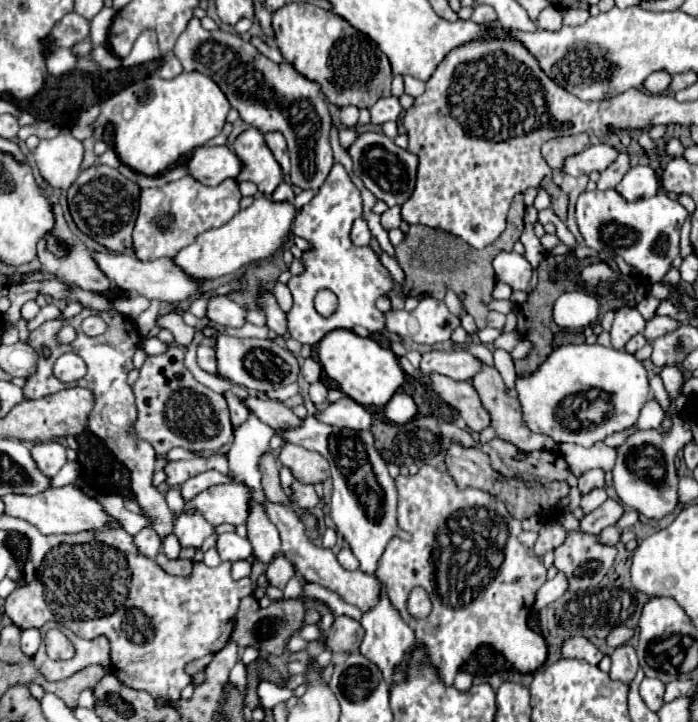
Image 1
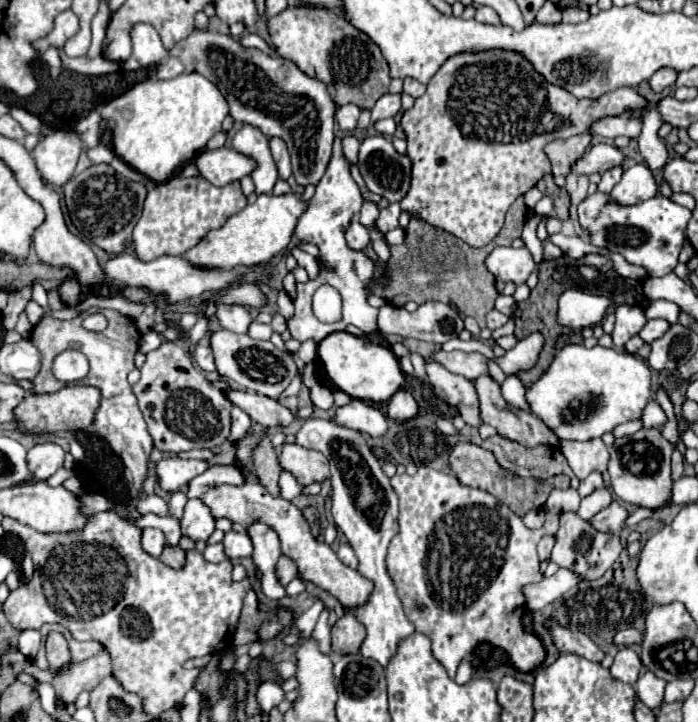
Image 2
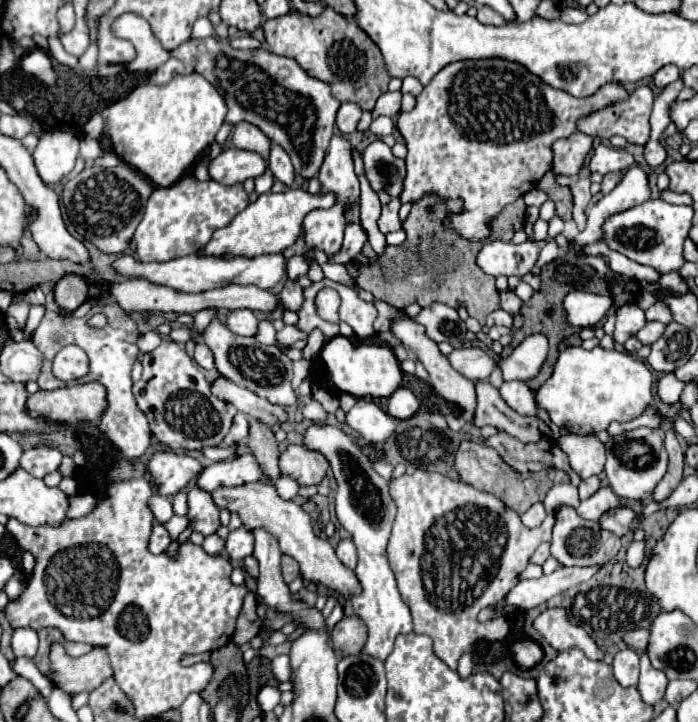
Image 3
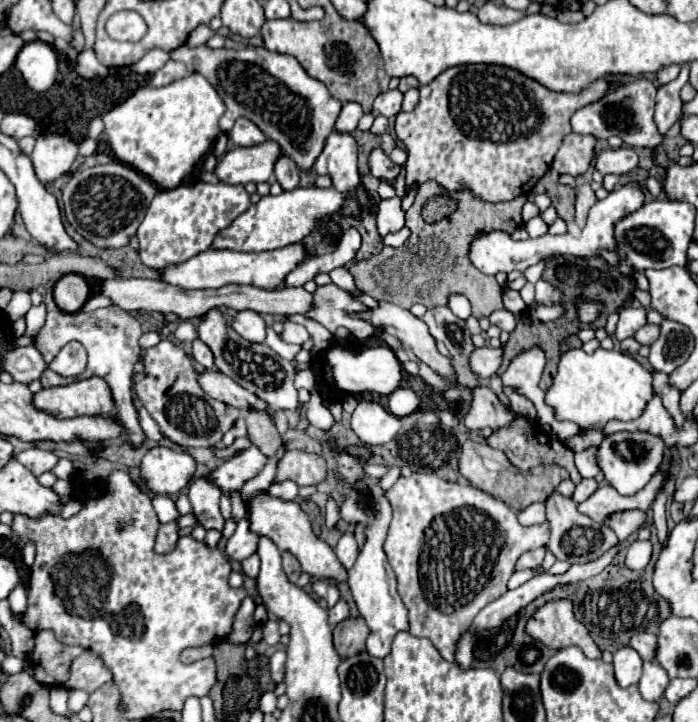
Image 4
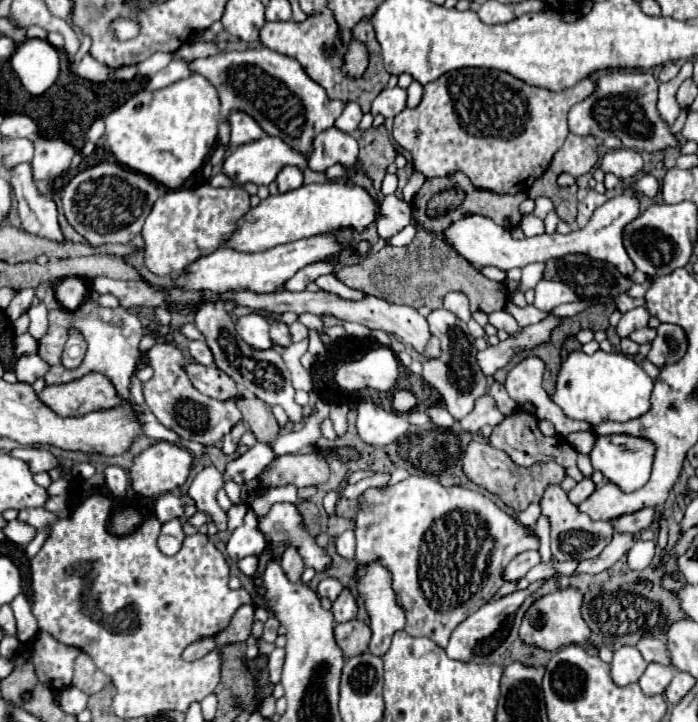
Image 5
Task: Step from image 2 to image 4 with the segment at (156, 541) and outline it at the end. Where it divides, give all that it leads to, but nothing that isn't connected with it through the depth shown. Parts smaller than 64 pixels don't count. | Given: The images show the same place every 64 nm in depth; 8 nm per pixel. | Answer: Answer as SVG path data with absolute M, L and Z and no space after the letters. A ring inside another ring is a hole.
M168 522L168 524L160 524L158 532L156 532L156 544L154 550L158 554L168 554L174 550L176 546L176 538L178 538L178 526L176 522Z

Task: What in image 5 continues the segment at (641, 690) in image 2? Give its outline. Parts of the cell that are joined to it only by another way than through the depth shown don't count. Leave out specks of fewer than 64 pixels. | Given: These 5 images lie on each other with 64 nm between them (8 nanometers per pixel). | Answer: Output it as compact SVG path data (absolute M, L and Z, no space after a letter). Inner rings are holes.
M648 664L646 672L642 674L638 684L646 696L658 696L658 694L664 694L672 676L674 676L672 668L664 666L664 664Z

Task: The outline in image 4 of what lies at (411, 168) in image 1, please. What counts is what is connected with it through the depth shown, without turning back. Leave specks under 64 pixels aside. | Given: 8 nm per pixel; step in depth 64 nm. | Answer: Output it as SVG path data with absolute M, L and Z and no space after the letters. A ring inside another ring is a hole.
M374 148L370 152L370 156L368 156L368 168L370 168L370 174L374 178L378 178L382 182L386 180L390 184L396 184L396 178L398 178L398 174L402 170L402 166L394 164L390 160L390 156L382 148Z

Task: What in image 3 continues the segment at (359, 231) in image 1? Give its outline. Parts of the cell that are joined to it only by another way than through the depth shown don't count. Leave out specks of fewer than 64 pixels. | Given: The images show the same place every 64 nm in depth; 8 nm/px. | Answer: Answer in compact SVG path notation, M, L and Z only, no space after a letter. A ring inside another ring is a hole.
M348 224L346 226L346 234L344 234L344 244L342 244L342 250L330 260L330 262L336 262L336 264L344 264L352 258L356 258L362 250L362 246L366 244L368 236L364 232L364 228L360 224Z

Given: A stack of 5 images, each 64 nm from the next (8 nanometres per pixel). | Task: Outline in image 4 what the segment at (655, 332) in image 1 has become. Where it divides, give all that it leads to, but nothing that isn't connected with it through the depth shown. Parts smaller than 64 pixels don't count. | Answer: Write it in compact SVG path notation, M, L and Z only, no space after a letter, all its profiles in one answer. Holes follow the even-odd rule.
M646 324L644 328L640 328L636 334L634 334L634 338L640 342L640 344L652 344L652 342L656 342L656 338L660 336L660 326L658 324Z

